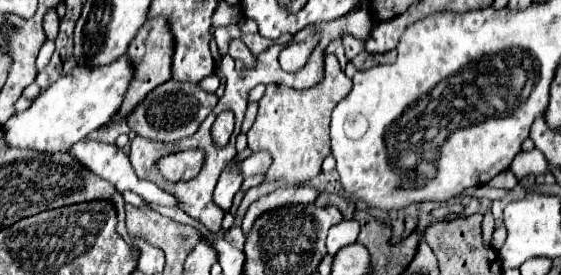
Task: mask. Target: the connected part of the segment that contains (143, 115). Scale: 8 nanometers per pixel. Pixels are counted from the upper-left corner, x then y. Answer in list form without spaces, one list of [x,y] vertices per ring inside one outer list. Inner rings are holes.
[[[166,81],[158,85],[126,119],[130,129],[136,129],[136,135],[156,139],[156,141],[178,141],[182,137],[190,137],[206,115],[214,109],[218,97],[214,93],[202,91],[198,85],[180,83],[180,81]],[[152,119],[152,123],[150,123]]]

